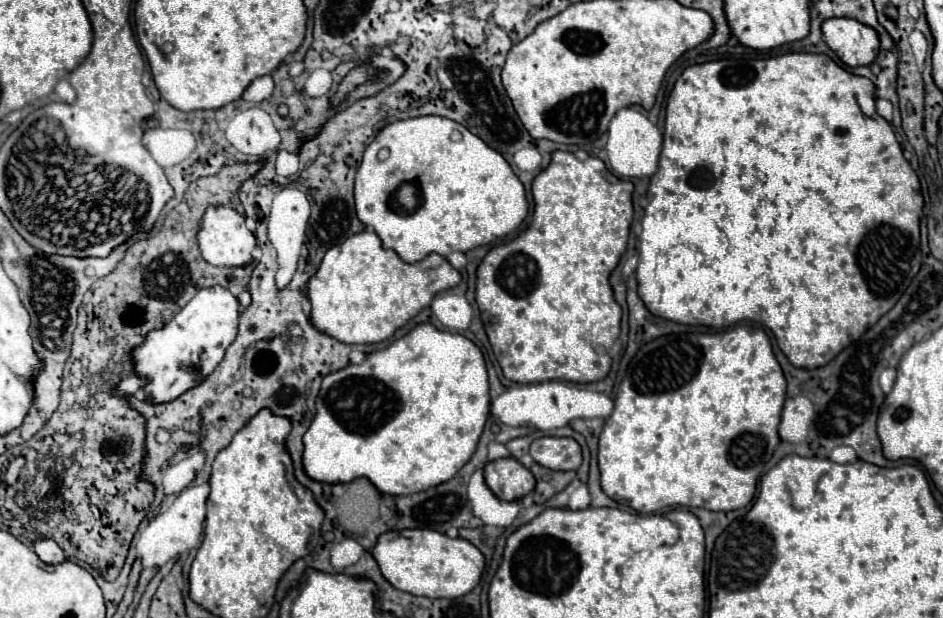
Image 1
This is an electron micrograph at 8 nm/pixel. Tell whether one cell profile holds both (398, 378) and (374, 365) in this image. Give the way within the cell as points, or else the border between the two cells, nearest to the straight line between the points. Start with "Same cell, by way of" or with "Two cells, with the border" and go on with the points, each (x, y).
Same cell, by way of (387, 365)

